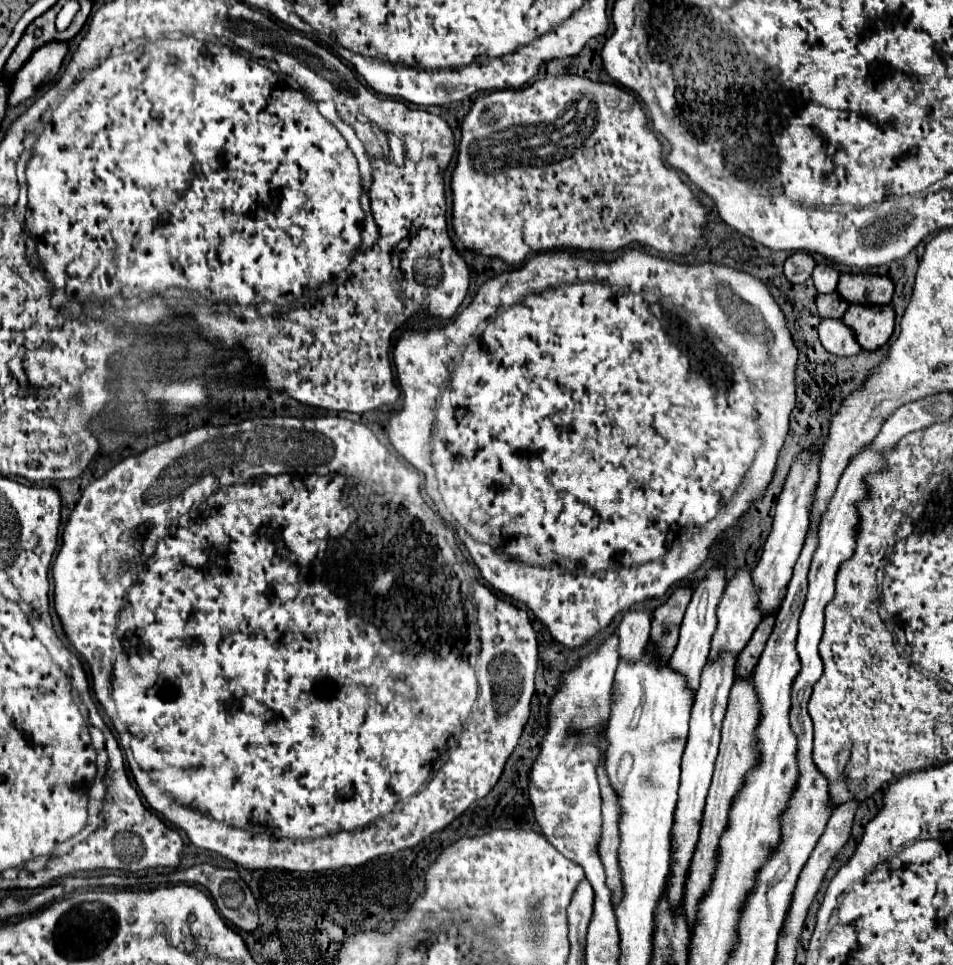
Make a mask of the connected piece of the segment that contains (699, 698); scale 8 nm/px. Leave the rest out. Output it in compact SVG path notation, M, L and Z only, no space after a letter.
M721 654L717 662L707 662L703 672L701 672L701 686L695 696L693 708L691 708L691 722L689 722L689 740L685 746L683 762L681 762L681 788L679 788L679 800L675 808L675 824L673 824L673 846L671 846L671 872L673 878L669 882L669 902L677 904L683 896L683 886L685 886L685 874L689 870L697 840L699 840L699 828L701 828L701 816L705 808L705 796L709 790L709 780L713 778L713 768L715 768L715 758L719 750L719 740L721 740L721 722L727 710L727 700L729 700L729 690L733 684L733 670L735 670L737 658L729 654Z

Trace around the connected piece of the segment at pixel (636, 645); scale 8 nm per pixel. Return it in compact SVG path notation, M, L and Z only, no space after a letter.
M627 612L623 622L619 624L619 658L637 662L643 656L645 644L649 642L649 628L651 628L651 614L641 612Z

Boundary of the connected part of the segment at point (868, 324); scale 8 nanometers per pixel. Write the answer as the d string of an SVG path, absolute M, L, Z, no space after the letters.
M851 304L843 316L843 322L853 328L855 340L863 350L877 350L887 344L895 326L895 312L891 306L859 306Z

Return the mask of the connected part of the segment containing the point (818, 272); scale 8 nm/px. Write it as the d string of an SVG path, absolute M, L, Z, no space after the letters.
M825 264L815 266L813 282L819 294L831 294L837 288L837 280L839 280L839 272L833 266L825 266Z

